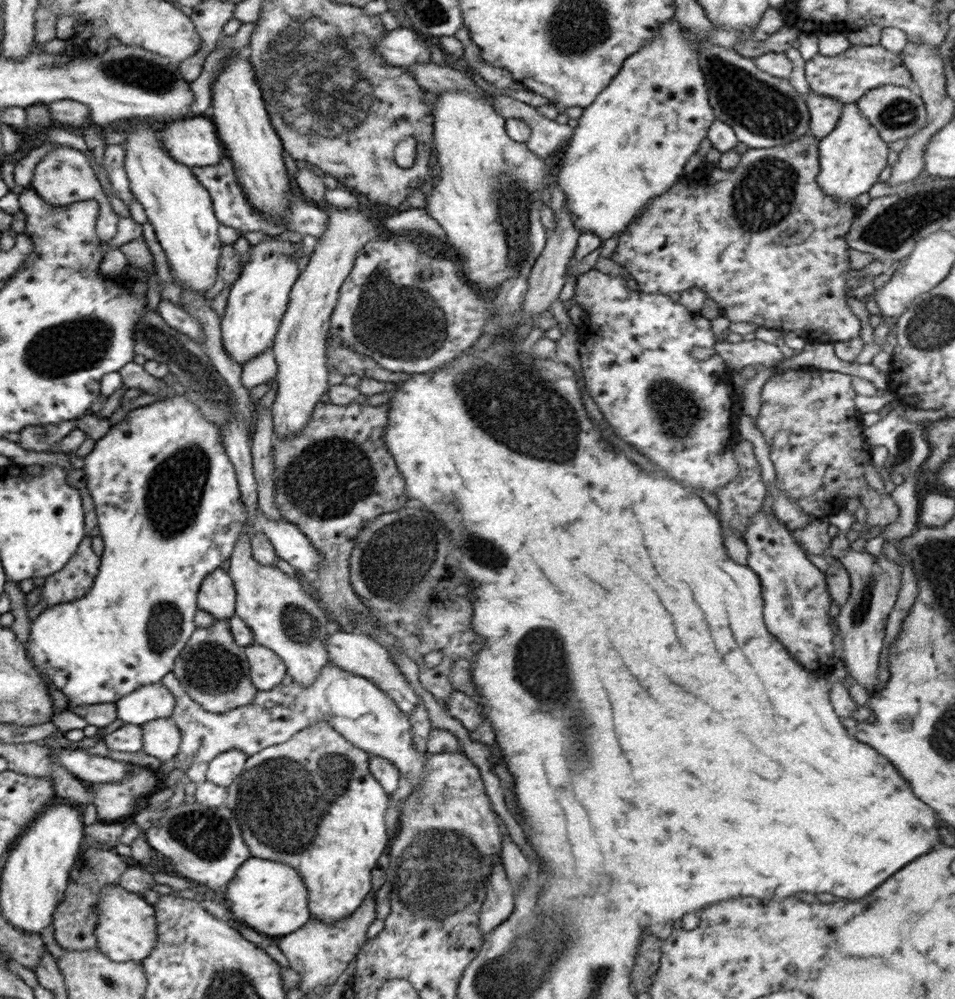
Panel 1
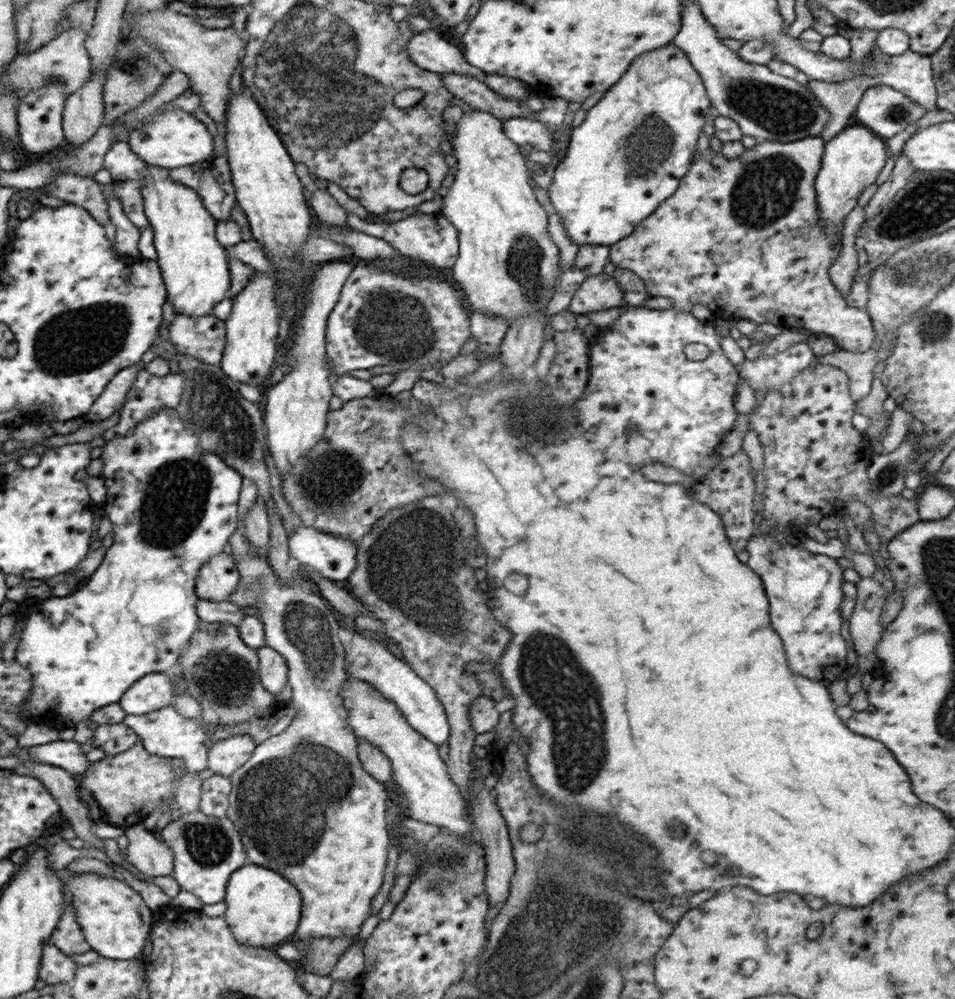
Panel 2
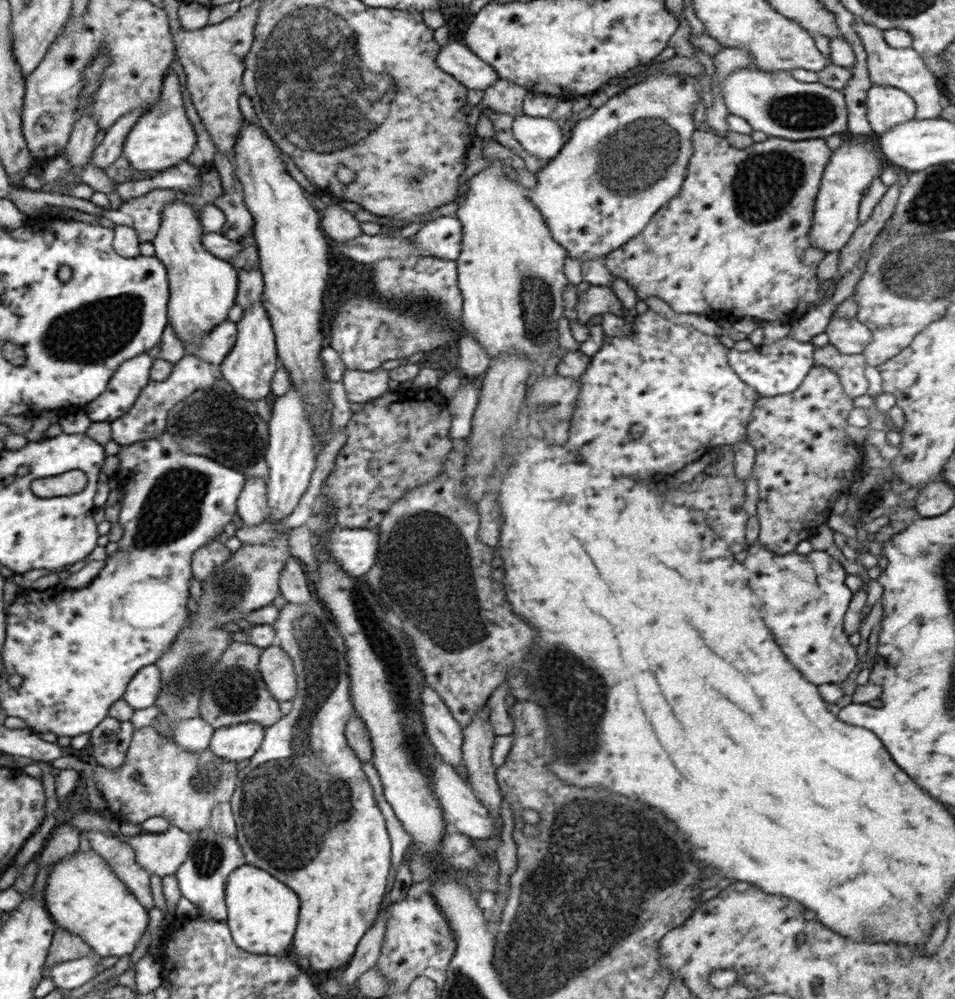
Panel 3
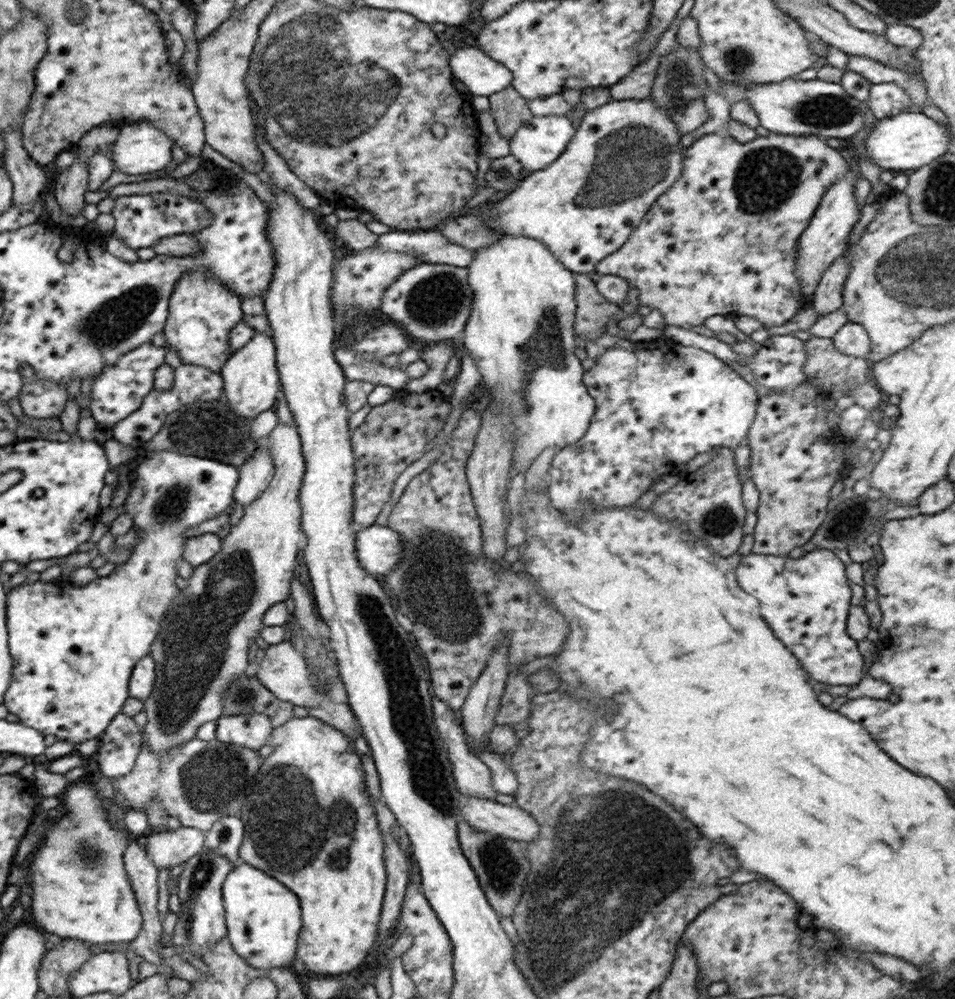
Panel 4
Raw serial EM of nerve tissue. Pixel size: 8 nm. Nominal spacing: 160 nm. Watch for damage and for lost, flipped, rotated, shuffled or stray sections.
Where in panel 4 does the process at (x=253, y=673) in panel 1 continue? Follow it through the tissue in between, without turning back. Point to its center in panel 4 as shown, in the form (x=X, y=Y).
(x=287, y=675)

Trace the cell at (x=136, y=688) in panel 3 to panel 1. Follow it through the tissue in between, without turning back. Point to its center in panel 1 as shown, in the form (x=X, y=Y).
(x=154, y=702)

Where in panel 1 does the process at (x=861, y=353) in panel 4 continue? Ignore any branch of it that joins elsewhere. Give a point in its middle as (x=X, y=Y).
(x=728, y=232)

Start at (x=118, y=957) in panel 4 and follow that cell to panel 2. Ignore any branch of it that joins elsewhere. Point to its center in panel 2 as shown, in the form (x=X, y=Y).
(x=56, y=968)

